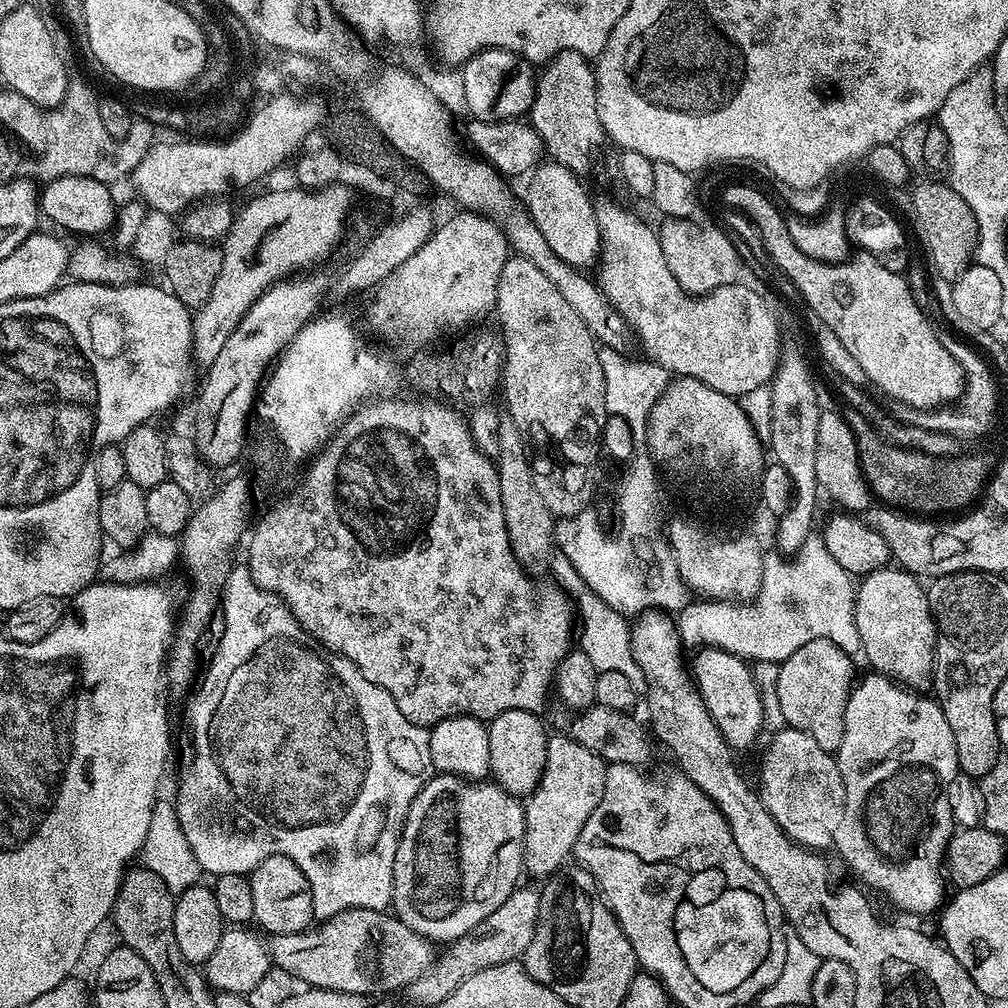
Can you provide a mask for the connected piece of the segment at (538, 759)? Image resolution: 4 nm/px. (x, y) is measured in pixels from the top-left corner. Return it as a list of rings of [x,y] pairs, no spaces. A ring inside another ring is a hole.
[[[506,710],[487,721],[490,738],[491,775],[495,783],[517,798],[527,798],[538,786],[546,766],[548,736],[541,717],[526,710]]]

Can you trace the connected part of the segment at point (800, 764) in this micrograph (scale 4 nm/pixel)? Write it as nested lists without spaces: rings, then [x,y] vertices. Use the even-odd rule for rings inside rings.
[[[784,727],[770,739],[760,764],[756,793],[764,809],[782,826],[789,839],[809,850],[830,848],[835,841],[845,786],[840,780],[836,759],[822,750],[810,734],[797,728]]]

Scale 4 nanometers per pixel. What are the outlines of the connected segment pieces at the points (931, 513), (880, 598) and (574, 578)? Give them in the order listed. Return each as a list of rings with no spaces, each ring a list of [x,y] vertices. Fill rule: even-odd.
[[[849,411],[846,419],[852,437],[856,440],[860,469],[868,489],[881,505],[921,518],[960,514],[975,505],[972,503],[979,498],[983,488],[985,491],[994,471],[993,466],[984,465],[984,468],[980,468],[980,460],[958,460],[954,455],[931,456],[928,452],[889,444],[857,412]]]
[[[885,566],[874,570],[859,581],[855,589],[855,614],[858,638],[861,639],[860,651],[863,658],[873,664],[875,671],[888,676],[897,684],[913,690],[932,688],[932,667],[936,661],[936,624],[932,621],[932,611],[928,605],[925,585],[911,572],[899,566]]]
[[[553,551],[549,560],[549,571],[551,576],[553,575],[558,580],[556,581],[557,585],[571,596],[578,617],[578,633],[576,636],[577,642],[578,640],[580,642],[578,648],[590,659],[596,672],[605,673],[606,670],[615,670],[625,675],[630,680],[632,687],[645,687],[646,682],[641,668],[634,663],[632,652],[629,650],[630,628],[625,617],[616,613],[614,609],[611,609],[591,591],[584,580],[580,578],[580,574],[576,572],[567,556],[567,551]]]

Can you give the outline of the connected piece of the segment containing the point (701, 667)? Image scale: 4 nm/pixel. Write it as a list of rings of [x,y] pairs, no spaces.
[[[702,648],[690,660],[690,676],[710,718],[729,748],[748,748],[762,735],[763,702],[749,661],[724,649]]]

